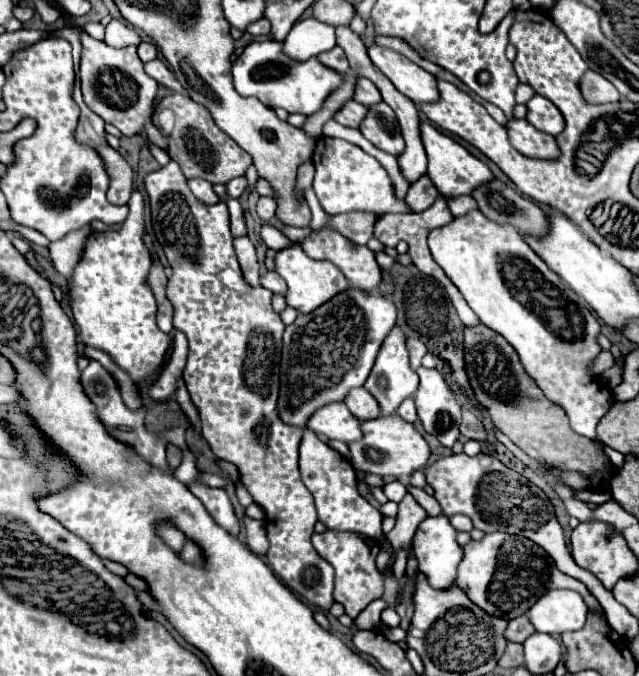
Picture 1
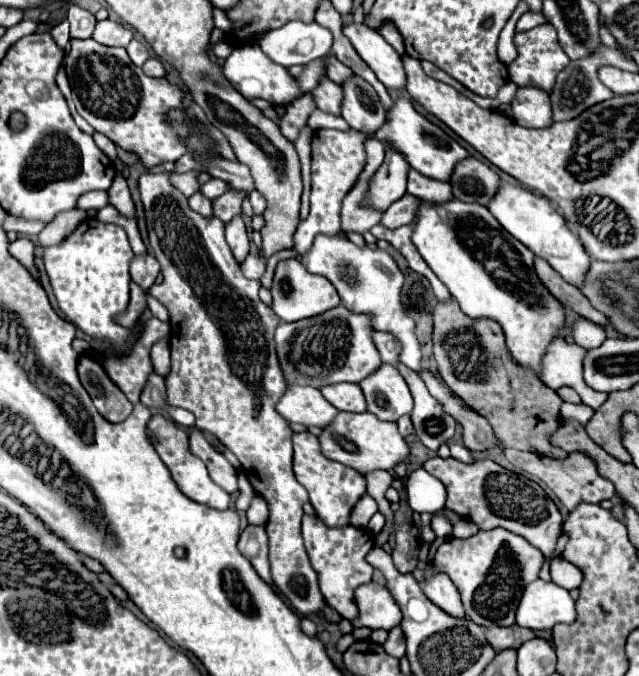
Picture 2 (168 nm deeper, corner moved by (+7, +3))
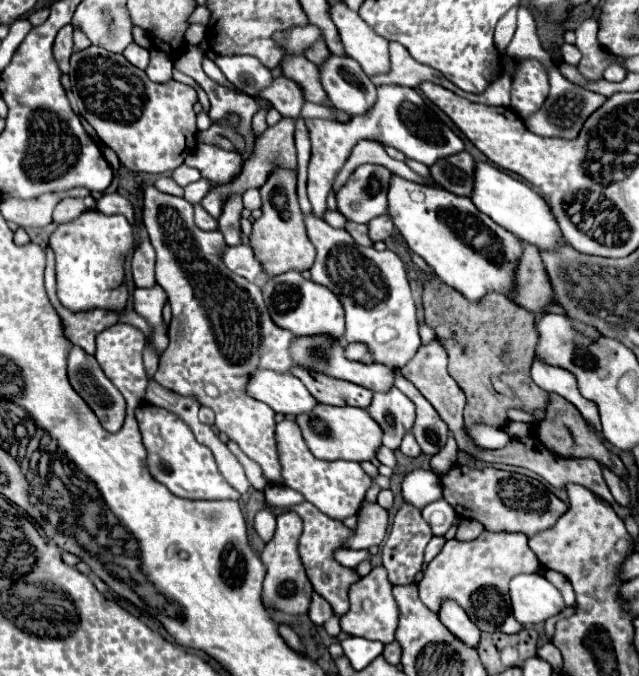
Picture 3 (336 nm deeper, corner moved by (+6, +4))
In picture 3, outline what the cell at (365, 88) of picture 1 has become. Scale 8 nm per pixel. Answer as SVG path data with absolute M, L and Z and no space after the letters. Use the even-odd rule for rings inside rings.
M320 40L320 44L314 44L304 56L306 56L310 62L314 62L316 66L320 66L320 64L324 64L324 62L330 58L330 52L328 52L324 40Z

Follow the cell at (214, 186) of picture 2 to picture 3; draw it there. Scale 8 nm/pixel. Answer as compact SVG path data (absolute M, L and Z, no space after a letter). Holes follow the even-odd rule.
M200 178L198 182L192 182L192 184L188 184L184 190L184 198L190 202L190 204L198 204L210 190L212 190L212 182L210 180L206 180L206 178Z

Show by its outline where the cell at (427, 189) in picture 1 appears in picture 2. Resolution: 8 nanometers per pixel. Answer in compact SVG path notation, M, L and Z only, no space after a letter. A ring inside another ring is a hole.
M403 195L399 201L395 201L391 205L391 209L387 209L381 217L381 225L387 229L397 229L401 225L409 225L413 215L417 209L417 197L415 195Z

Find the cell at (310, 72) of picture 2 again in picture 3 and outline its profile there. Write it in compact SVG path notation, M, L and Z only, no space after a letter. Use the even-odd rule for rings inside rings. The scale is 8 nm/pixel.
M278 76L268 88L264 88L260 96L266 98L282 116L288 116L288 118L298 118L306 102L302 88L286 76Z

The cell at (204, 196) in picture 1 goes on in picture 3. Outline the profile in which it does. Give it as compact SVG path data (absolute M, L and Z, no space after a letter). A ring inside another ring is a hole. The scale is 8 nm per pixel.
M200 204L194 206L194 220L196 220L196 224L198 224L200 228L204 228L204 230L216 230L216 228L218 228L218 222L216 222Z

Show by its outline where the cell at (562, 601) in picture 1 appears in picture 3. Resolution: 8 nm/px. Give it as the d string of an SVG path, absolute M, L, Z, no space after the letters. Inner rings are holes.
M520 574L512 578L510 598L514 618L522 626L546 622L566 608L558 588L538 574Z

